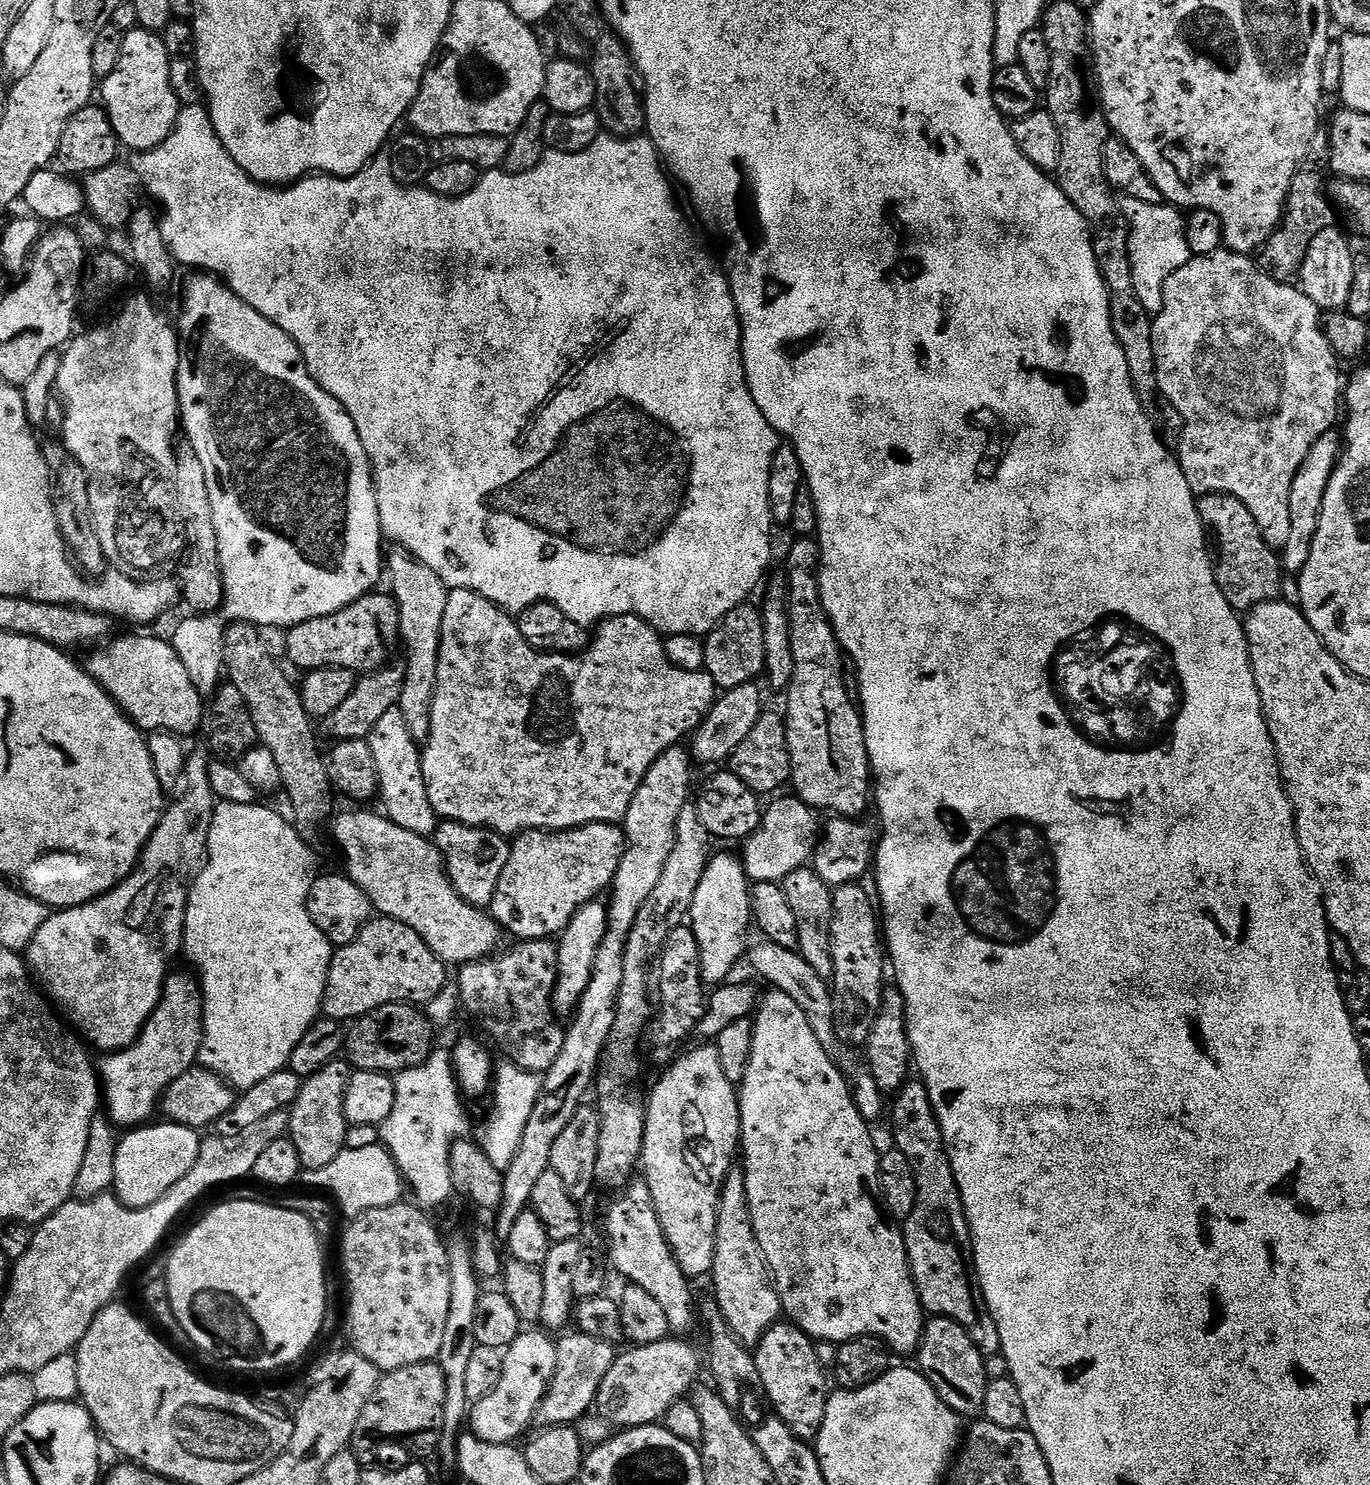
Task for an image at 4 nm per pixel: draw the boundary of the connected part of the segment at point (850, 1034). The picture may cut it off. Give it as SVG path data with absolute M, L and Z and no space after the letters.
M859 883L844 884L842 887L835 889L832 893L832 965L834 966L834 974L830 981L830 987L832 989L832 1001L834 1002L834 1014L836 1015L836 1034L849 1046L857 1046L856 1044L860 1044L860 1046L867 1045L868 1035L874 1026L874 1018L880 1009L880 1003L884 997L884 989L886 987L886 981L884 981L884 968L886 972L886 948L882 943L882 920L878 915L878 908L874 900L874 905L872 905L872 900L868 897L867 890L860 887L864 886L861 886Z

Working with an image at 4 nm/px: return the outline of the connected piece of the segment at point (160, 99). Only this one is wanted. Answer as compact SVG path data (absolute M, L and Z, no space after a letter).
M134 27L124 33L122 58L114 66L114 74L102 81L98 88L102 107L116 131L117 141L133 153L157 148L174 130L174 122L181 110L180 99L170 86L170 57L163 35Z

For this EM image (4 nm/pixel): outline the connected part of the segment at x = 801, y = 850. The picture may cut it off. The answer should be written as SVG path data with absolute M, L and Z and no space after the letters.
M795 794L784 795L777 795L773 799L777 800L769 808L767 805L763 809L758 830L753 836L749 836L747 840L743 841L744 854L742 853L742 861L749 881L758 884L762 882L780 884L790 874L794 874L794 870L805 867L816 851L816 842L822 831L821 825L819 823L816 825L817 813L806 802L802 802L799 796Z

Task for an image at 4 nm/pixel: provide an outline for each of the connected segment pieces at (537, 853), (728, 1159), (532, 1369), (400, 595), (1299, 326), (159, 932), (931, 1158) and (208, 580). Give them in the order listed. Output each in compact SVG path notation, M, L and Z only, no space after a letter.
M587 824L581 828L567 828L565 832L533 830L519 833L511 841L510 858L502 878L498 878L498 890L492 899L490 915L505 933L517 941L546 940L559 937L574 914L597 899L599 892L607 893L612 880L618 874L618 862L628 847L623 827L615 824Z
M701 1043L701 1048L692 1048L685 1056L680 1056L676 1064L668 1068L668 1073L657 1082L652 1088L652 1093L646 1096L646 1130L644 1131L644 1141L642 1142L642 1154L640 1155L639 1167L642 1169L642 1178L650 1186L650 1194L654 1202L654 1210L658 1214L658 1222L662 1222L662 1230L668 1239L670 1250L682 1266L685 1276L695 1278L695 1276L707 1277L714 1266L714 1238L716 1237L716 1227L718 1226L718 1202L722 1194L722 1186L726 1182L728 1173L733 1171L732 1159L737 1159L740 1148L740 1097L737 1085L726 1078L726 1073L722 1071L722 1062L718 1058L718 1050L711 1043Z
M536 1330L521 1331L514 1343L506 1349L500 1388L471 1405L470 1432L471 1435L482 1438L482 1442L515 1445L516 1439L528 1427L533 1427L536 1412L554 1378L556 1340L548 1337L551 1335L547 1331L532 1331Z
M392 550L386 556L386 580L392 583L390 595L398 606L400 638L408 647L408 664L404 673L404 686L399 710L410 726L410 734L418 742L427 741L430 734L430 710L438 682L438 660L442 642L442 618L446 615L449 588L415 556L403 550Z
M1221 250L1214 254L1206 254L1205 256L1193 256L1186 266L1182 266L1182 270L1174 270L1174 274L1170 274L1170 278L1166 278L1166 286L1164 287L1164 297L1162 298L1162 310L1156 315L1152 322L1152 341L1154 342L1154 358L1156 359L1156 373L1158 374L1158 386L1160 387L1159 395L1164 396L1172 403L1172 408L1178 415L1184 419L1184 433L1180 436L1180 452L1178 448L1178 459L1182 466L1182 474L1186 474L1186 482L1190 482L1190 490L1197 498L1201 496L1209 496L1210 494L1226 494L1238 498L1250 510L1250 514L1254 514L1254 522L1258 522L1258 530L1262 534L1262 538L1274 550L1283 550L1286 541L1290 539L1290 490L1294 486L1294 478L1298 474L1298 470L1302 466L1302 462L1306 462L1306 454L1310 454L1310 450L1314 446L1314 442L1318 442L1318 438L1322 438L1322 434L1333 431L1337 427L1336 415L1342 412L1342 380L1340 384L1340 368L1341 361L1336 359L1334 350L1330 350L1330 342L1326 342L1326 334L1322 327L1322 310L1314 302L1310 302L1310 298L1299 287L1283 284L1282 282L1274 282L1274 278L1270 278L1262 269L1259 263L1251 255L1243 252L1229 252Z
M193 751L189 755L182 777L184 793L161 812L158 826L150 834L135 870L106 895L82 906L53 911L26 949L28 971L43 995L93 1049L101 1048L101 1053L118 1052L136 1042L164 993L164 981L170 975L168 967L172 959L181 955L188 895L192 881L205 863L208 835L212 832L212 819L218 807L210 786L210 756L204 752Z
M909 1079L893 1100L896 1101L893 1104L891 1101L890 1116L892 1112L892 1124L896 1127L894 1148L906 1154L916 1179L916 1205L903 1221L902 1231L920 1305L925 1313L958 1322L984 1357L998 1355L1001 1353L998 1322L994 1322L994 1314L990 1314L990 1306L986 1306L980 1289L976 1261L972 1258L972 1231L968 1228L948 1147L944 1145L944 1135L923 1079Z
M188 442L181 443L176 449L179 465L177 473L176 496L180 501L181 511L188 519L186 532L189 541L178 560L180 576L178 588L182 600L189 604L196 614L207 614L217 611L224 603L224 575L220 572L220 555L218 554L218 533L214 530L214 510L210 510L210 490L206 486L206 473L202 471L202 462L198 462L198 454L194 454Z

